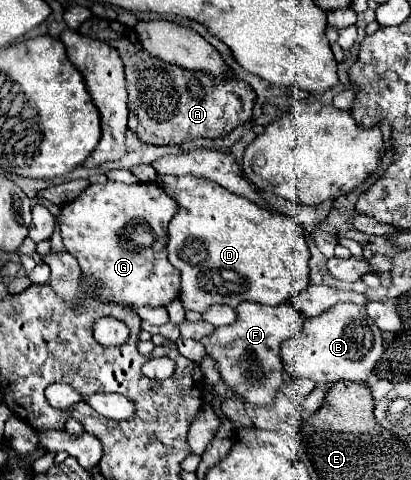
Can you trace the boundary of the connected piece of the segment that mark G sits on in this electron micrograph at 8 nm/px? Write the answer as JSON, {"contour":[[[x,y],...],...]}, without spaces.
{"contour":[[[105,182],[63,204],[57,222],[65,250],[77,258],[85,278],[97,280],[103,302],[165,308],[179,296],[179,274],[167,260],[167,224],[175,212],[175,200],[155,182]]]}

